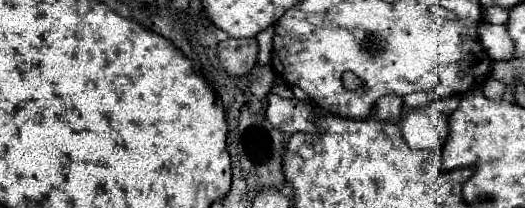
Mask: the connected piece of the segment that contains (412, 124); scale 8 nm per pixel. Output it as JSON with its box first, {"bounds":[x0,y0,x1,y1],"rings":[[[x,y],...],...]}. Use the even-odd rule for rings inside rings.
{"bounds":[400,107,448,151],"rings":[[[418,107],[400,121],[400,131],[410,149],[442,151],[448,137],[448,115],[432,107]]]}

